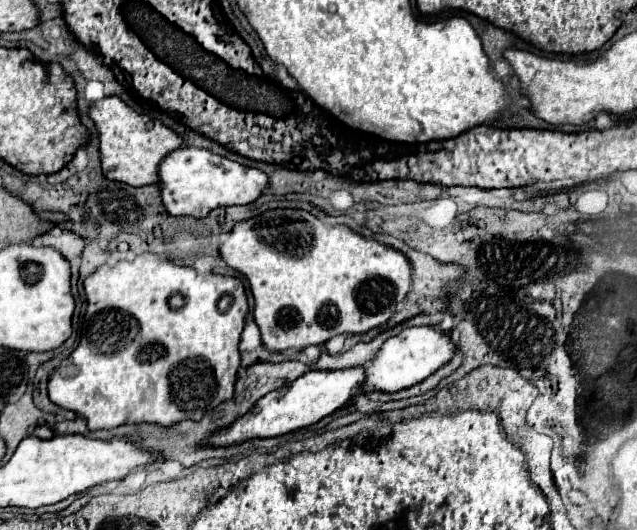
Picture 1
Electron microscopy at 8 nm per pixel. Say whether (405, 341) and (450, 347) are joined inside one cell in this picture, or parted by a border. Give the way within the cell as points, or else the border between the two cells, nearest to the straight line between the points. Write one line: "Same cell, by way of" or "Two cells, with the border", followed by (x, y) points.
Same cell, by way of (427, 343)

